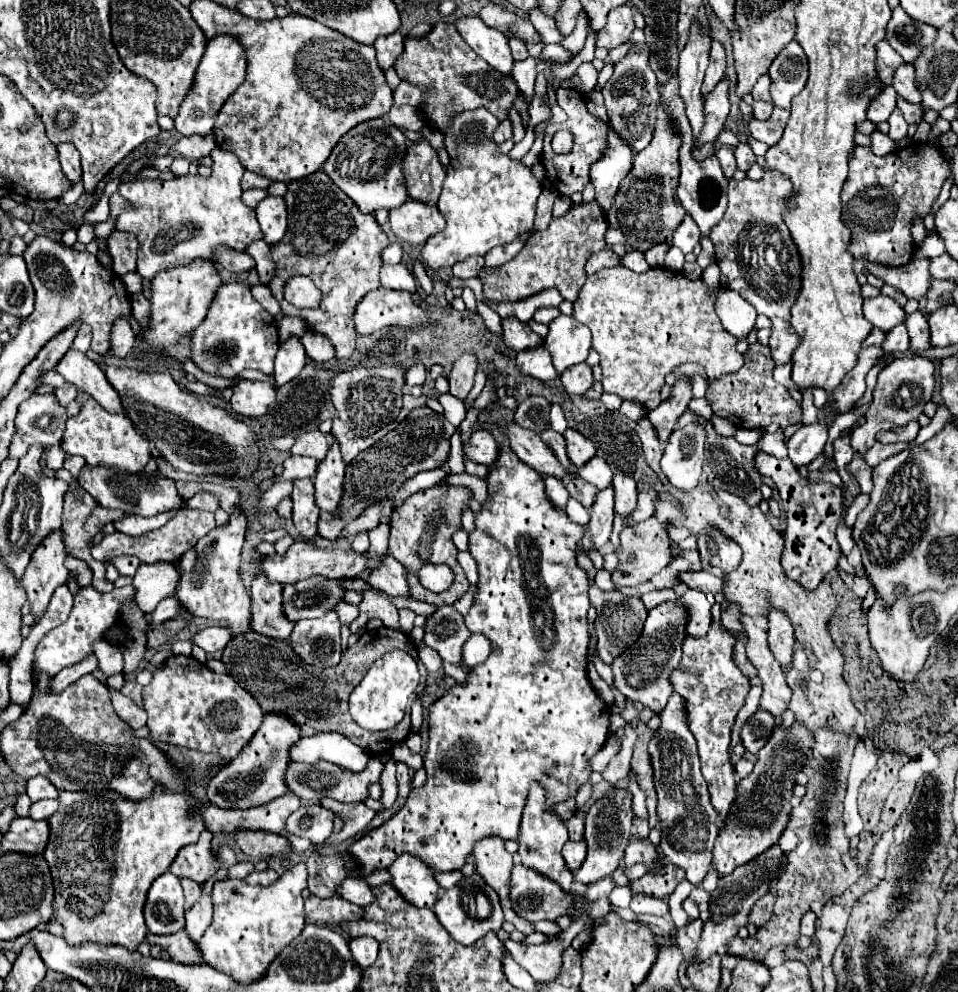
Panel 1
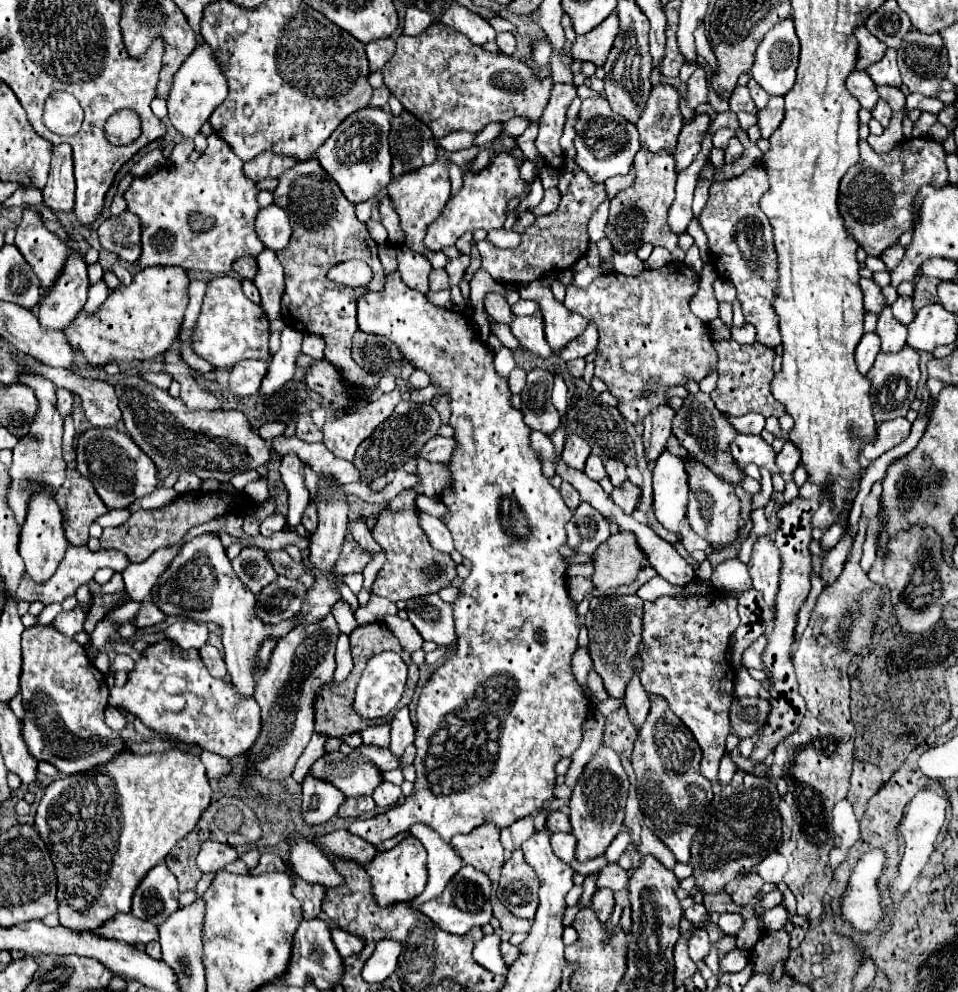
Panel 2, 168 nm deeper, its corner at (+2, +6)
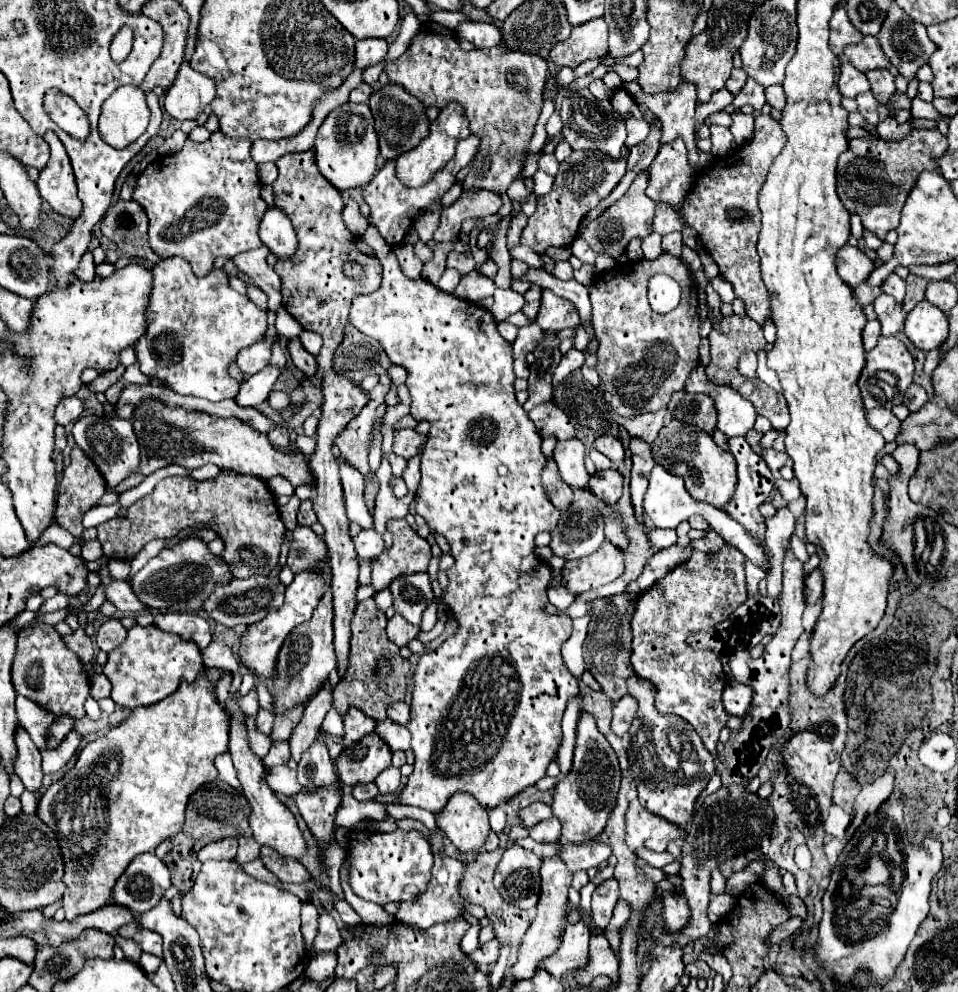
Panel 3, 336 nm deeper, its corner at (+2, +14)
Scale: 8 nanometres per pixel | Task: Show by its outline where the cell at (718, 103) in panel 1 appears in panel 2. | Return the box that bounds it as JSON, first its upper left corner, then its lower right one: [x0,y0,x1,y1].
[672,113,710,171]

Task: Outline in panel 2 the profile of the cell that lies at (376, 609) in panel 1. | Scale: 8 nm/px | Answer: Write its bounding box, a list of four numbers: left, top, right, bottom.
[384,615,424,653]

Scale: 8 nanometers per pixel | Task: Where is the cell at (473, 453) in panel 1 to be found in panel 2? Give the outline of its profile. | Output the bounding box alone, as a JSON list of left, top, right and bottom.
[418,437,456,463]

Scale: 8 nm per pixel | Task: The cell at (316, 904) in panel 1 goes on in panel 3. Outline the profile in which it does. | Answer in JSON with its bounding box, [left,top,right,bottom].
[260,847,310,883]

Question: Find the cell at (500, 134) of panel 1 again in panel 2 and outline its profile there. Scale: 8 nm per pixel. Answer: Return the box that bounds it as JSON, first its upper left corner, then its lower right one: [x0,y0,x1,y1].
[438,131,478,151]

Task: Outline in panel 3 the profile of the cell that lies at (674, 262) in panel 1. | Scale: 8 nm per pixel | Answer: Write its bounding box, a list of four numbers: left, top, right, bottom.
[642,233,662,259]

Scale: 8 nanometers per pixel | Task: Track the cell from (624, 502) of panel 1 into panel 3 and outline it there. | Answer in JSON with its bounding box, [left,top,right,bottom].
[592,435,624,463]

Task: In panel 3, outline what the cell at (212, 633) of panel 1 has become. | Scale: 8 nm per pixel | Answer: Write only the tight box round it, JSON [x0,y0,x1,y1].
[154,613,212,649]

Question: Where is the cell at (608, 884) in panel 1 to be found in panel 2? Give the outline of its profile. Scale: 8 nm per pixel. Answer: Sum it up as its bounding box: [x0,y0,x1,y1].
[502,941,520,965]

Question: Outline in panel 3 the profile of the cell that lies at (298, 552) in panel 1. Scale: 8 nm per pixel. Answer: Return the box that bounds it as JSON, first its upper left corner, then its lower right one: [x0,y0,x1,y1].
[354,529,384,559]

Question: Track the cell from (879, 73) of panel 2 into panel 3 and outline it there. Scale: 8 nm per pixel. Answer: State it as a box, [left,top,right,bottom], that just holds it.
[844,37,890,71]

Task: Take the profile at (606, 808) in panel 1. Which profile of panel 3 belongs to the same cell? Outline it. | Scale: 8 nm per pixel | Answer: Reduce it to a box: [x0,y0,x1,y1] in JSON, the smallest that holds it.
[552,711,620,843]

